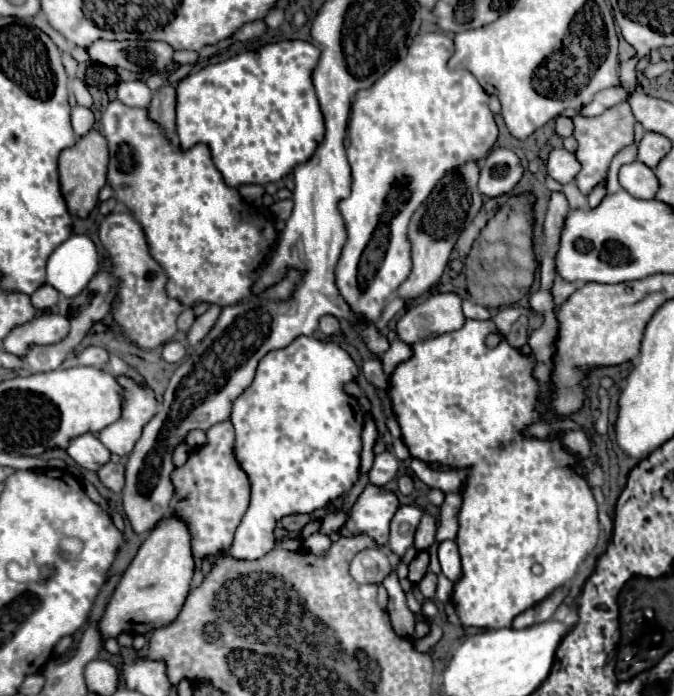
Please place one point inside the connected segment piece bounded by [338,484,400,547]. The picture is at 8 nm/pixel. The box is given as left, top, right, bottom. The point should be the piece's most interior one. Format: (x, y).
(376, 506)

